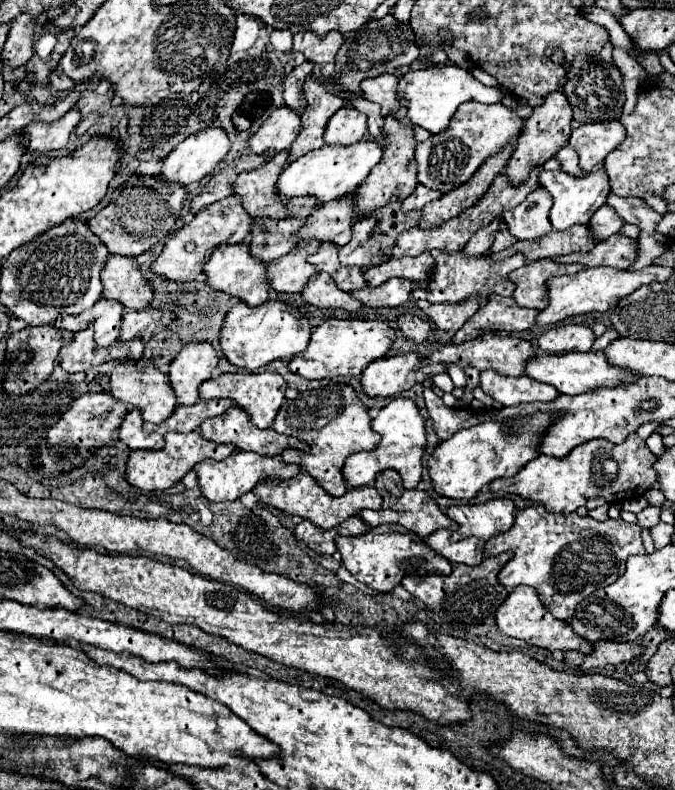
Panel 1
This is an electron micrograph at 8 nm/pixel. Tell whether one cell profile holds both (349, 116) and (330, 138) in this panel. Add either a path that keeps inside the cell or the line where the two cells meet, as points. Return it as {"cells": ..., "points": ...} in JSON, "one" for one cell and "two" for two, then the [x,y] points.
{"cells":"one","points":[[345,131]]}

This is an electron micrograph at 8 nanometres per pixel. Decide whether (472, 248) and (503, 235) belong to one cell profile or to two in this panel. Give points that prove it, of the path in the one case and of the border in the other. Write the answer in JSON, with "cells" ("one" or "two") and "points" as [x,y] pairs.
{"cells":"two","points":[[490,253],[493,241],[495,241],[494,234],[498,231],[498,228],[500,228],[500,226],[503,225]]}

